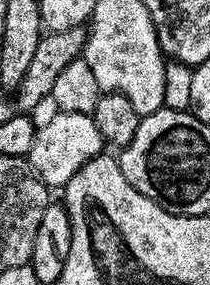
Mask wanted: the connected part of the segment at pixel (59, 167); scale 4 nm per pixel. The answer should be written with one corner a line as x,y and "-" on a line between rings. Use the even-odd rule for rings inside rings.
57,110
53,119
48,119
44,124
40,123
36,128
36,136
33,139
33,147
26,156
31,163
36,176
50,189
63,189
94,156
105,150
106,144
102,133
98,133
98,125
94,125
91,115
82,113
70,113

